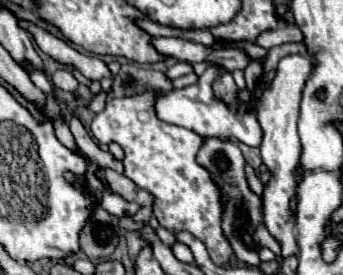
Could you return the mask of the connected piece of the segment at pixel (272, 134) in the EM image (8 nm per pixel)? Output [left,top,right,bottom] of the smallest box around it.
[258,55,314,258]

